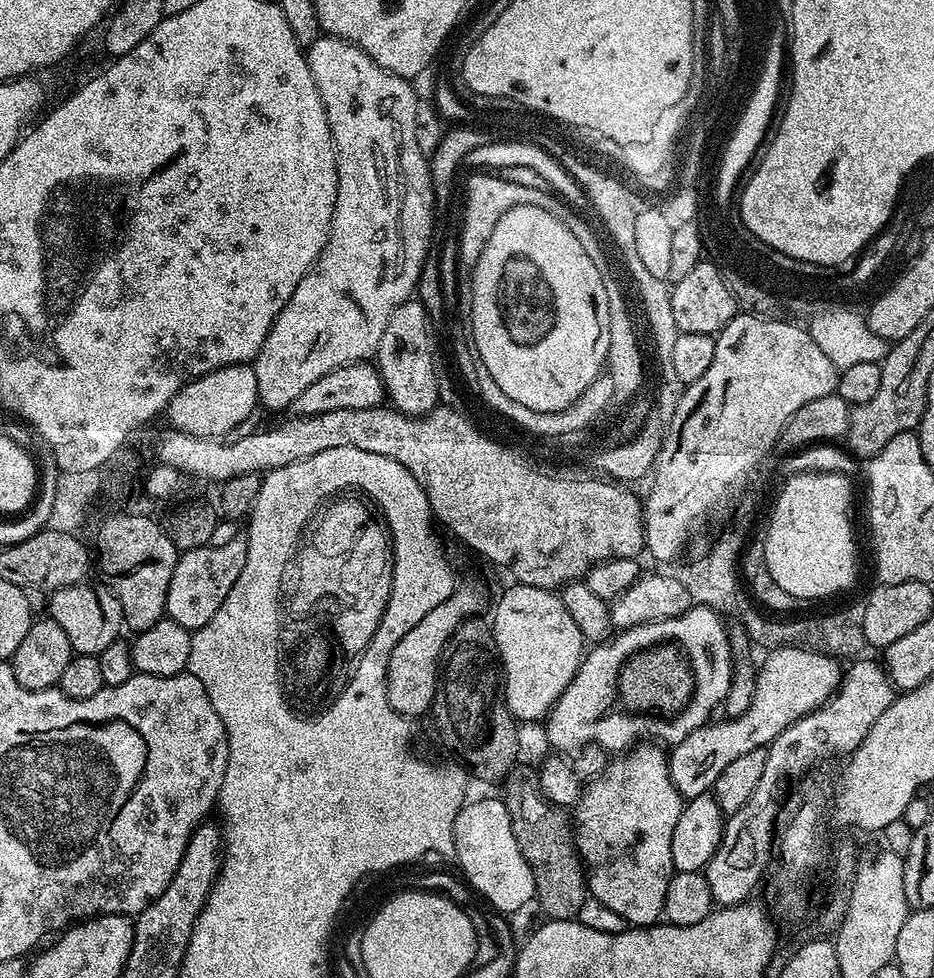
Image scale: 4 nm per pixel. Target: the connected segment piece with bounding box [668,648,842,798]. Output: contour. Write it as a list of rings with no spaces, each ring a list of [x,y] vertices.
[[[774,648],[765,656],[768,657],[761,662],[760,668],[758,664],[755,669],[756,688],[752,692],[750,706],[744,713],[735,718],[720,718],[720,721],[717,719],[715,722],[706,723],[698,730],[686,734],[682,742],[671,745],[668,769],[670,778],[681,796],[691,798],[705,795],[714,786],[718,774],[722,774],[722,770],[726,770],[726,766],[730,766],[730,762],[734,762],[738,754],[767,748],[774,738],[778,738],[778,734],[782,734],[782,730],[786,730],[786,726],[790,726],[790,722],[798,722],[798,718],[802,718],[806,713],[818,710],[840,686],[842,664],[837,657],[811,652],[805,648]]]

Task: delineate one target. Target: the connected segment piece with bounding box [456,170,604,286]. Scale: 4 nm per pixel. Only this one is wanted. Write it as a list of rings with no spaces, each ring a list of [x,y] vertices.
[[[476,170],[470,176],[472,177],[469,178],[468,185],[464,188],[464,221],[460,224],[460,245],[456,248],[456,268],[460,271],[458,286],[472,286],[472,271],[490,238],[490,233],[493,232],[494,226],[498,222],[498,218],[502,218],[502,214],[506,214],[506,210],[519,204],[539,204],[547,212],[554,214],[554,218],[558,218],[558,222],[562,222],[562,226],[566,226],[570,230],[570,234],[574,234],[574,238],[578,238],[578,242],[582,242],[582,246],[586,250],[586,254],[590,254],[594,266],[604,264],[604,260],[600,260],[600,250],[604,247],[601,238],[596,237],[592,233],[591,226],[570,205],[563,204],[554,193],[547,192],[544,188],[535,188],[532,184],[519,184],[516,180],[507,180],[504,177],[507,175],[497,174],[492,170]]]

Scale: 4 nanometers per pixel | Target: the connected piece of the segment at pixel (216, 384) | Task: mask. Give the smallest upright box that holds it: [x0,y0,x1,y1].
[166,363,258,438]

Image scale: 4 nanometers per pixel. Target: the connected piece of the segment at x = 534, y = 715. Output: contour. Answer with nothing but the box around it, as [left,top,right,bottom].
[490,583,586,721]

